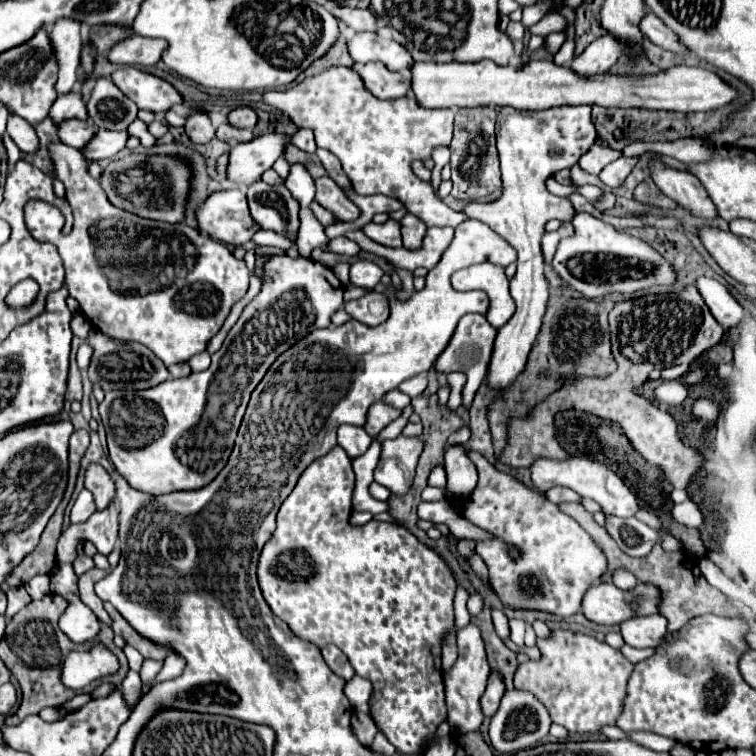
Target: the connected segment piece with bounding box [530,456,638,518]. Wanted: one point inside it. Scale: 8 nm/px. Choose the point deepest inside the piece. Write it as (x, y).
(591, 479)

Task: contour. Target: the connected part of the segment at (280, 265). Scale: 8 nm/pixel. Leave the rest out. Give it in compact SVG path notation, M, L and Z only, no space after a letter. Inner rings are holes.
M272 256L272 260L266 264L266 270L268 270L268 280L262 284L260 294L244 308L238 322L230 328L222 348L212 354L212 364L208 370L190 372L190 376L178 378L178 380L170 378L148 390L106 392L106 398L100 404L100 418L106 428L110 460L120 472L120 476L124 476L124 480L132 488L158 496L172 490L202 488L210 480L214 480L214 476L224 468L232 452L240 420L248 406L250 394L258 386L258 380L264 378L264 374L274 364L274 360L282 352L286 352L292 344L302 340L312 330L328 328L332 324L330 318L342 304L344 286L330 268L314 260ZM232 364L234 366L244 364L244 366L238 366L238 370L232 370L234 374L230 376L222 376L224 366L232 366Z

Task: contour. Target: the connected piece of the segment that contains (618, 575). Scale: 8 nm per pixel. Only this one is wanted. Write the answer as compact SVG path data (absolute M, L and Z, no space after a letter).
M620 570L620 572L614 572L612 584L614 584L616 588L620 588L620 590L634 590L634 586L636 586L638 582L636 582L636 578L634 578L630 572Z

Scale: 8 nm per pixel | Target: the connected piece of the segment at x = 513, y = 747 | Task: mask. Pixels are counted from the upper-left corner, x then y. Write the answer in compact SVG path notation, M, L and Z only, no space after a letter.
M510 690L504 694L498 712L490 720L490 744L500 754L512 754L518 750L526 750L526 748L536 746L548 734L550 724L552 720L546 714L546 708L542 708L542 704L534 700L534 696L530 696L528 692Z

